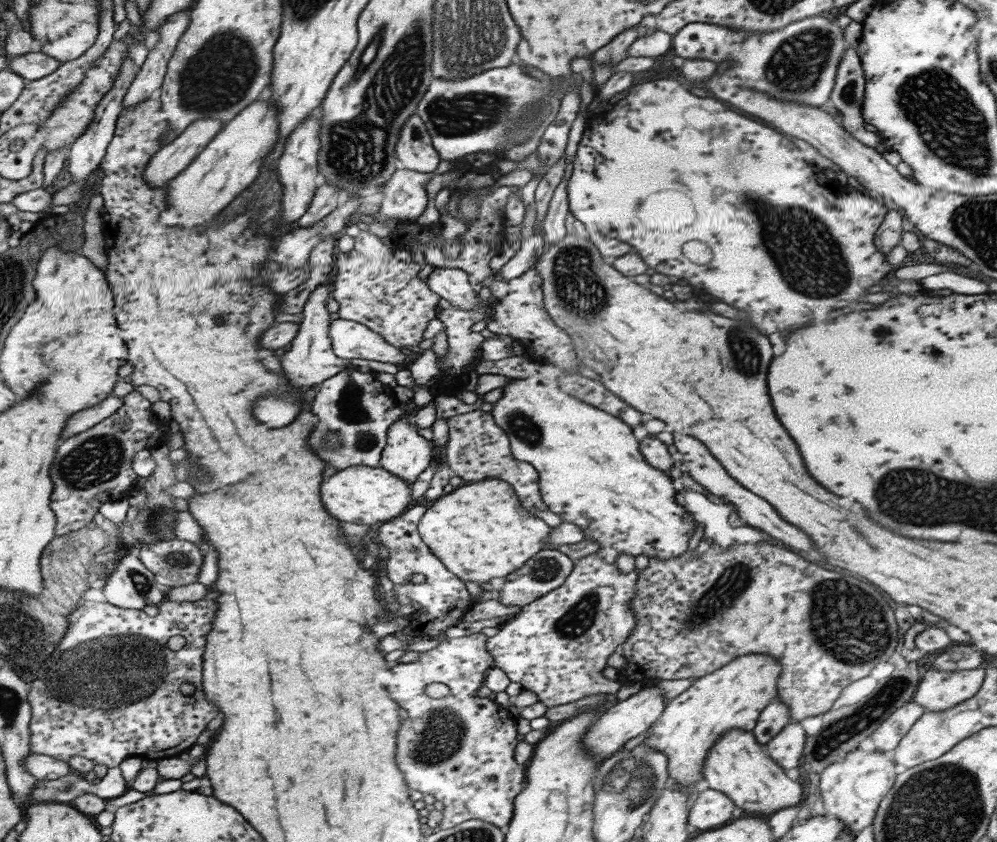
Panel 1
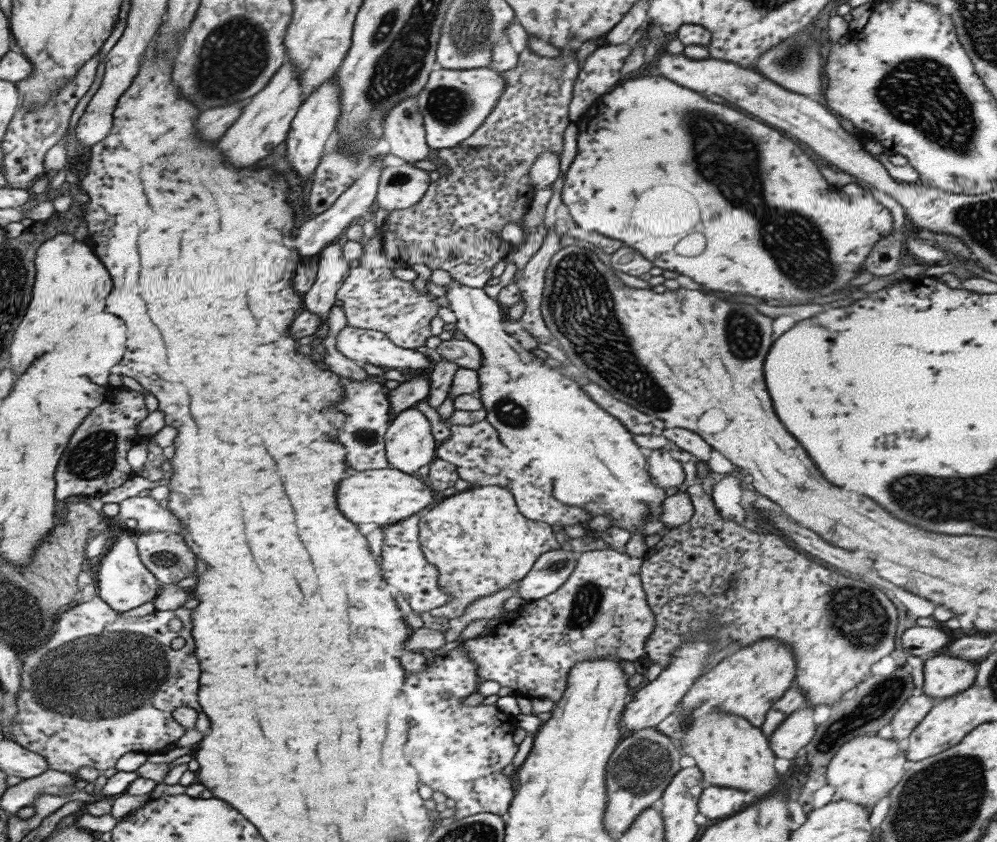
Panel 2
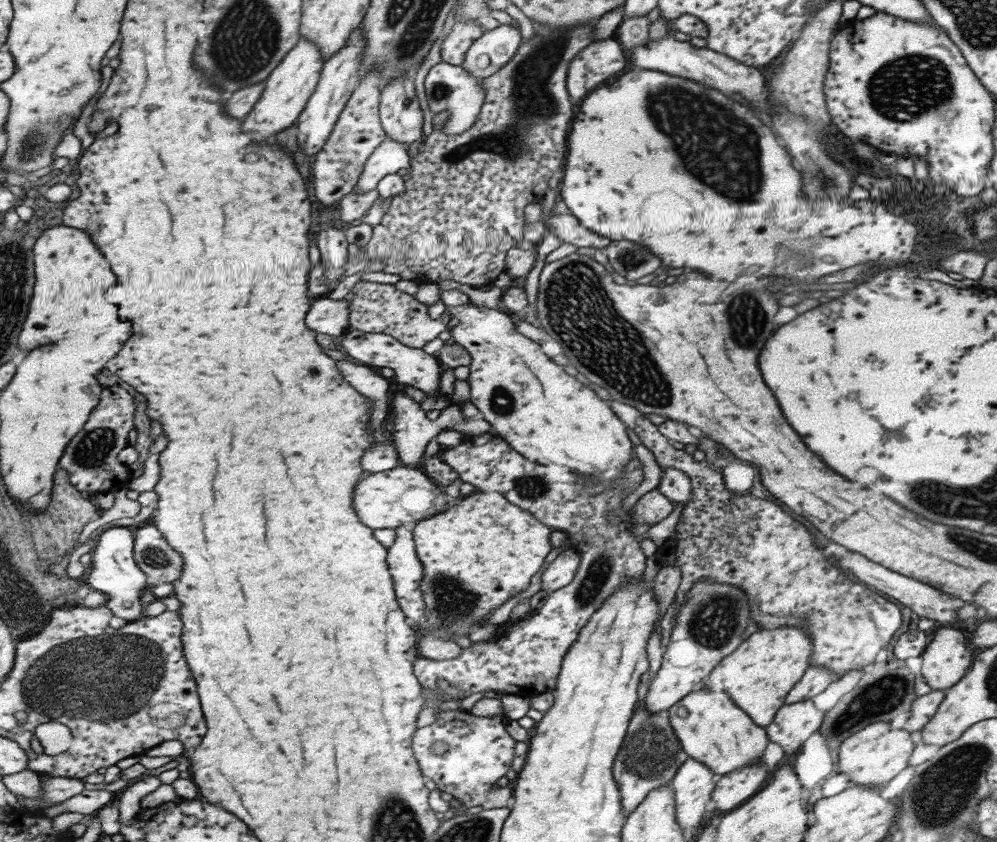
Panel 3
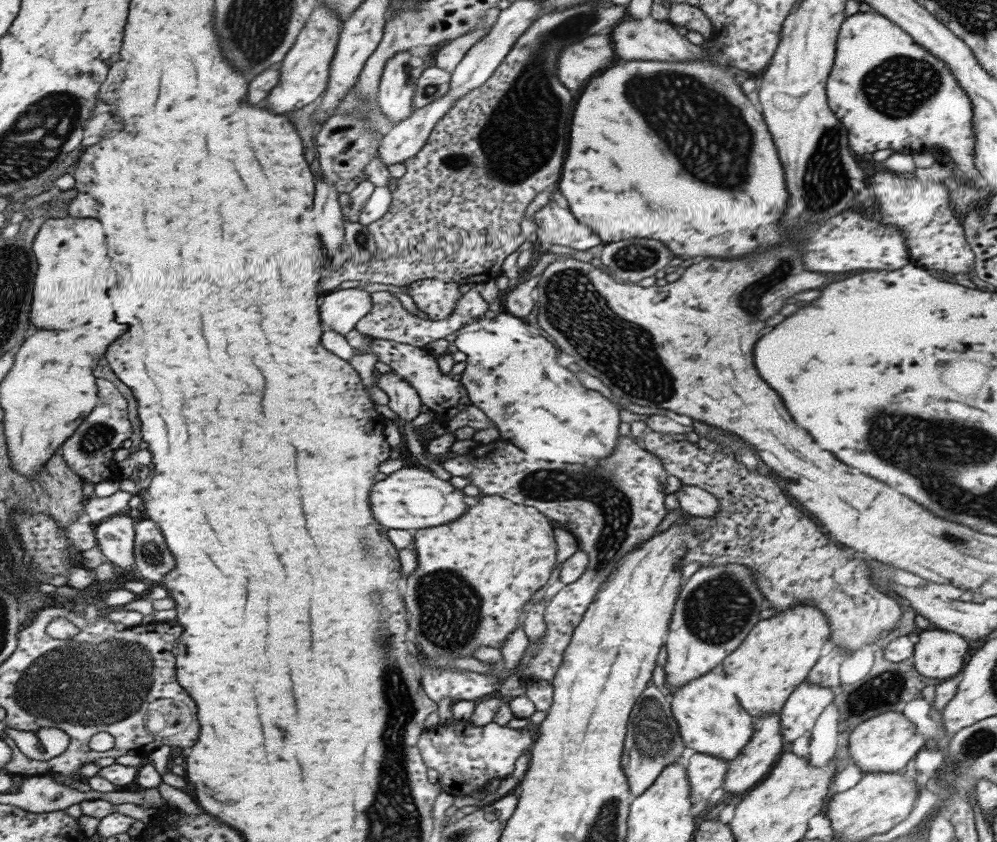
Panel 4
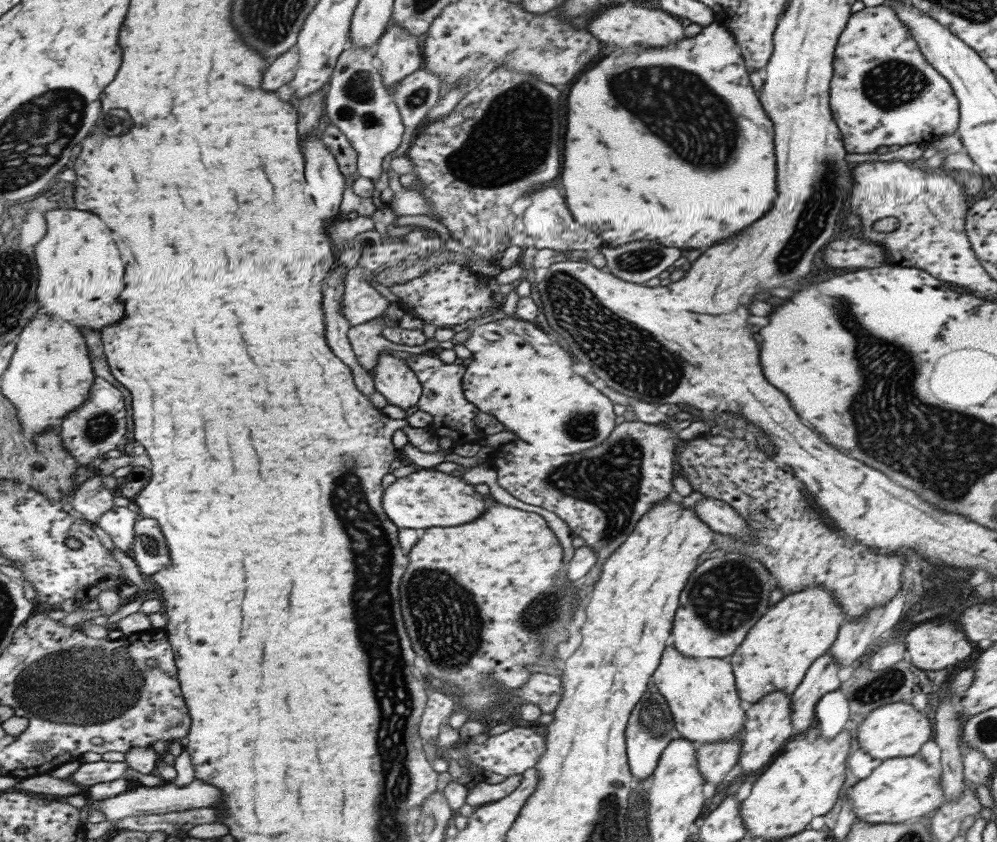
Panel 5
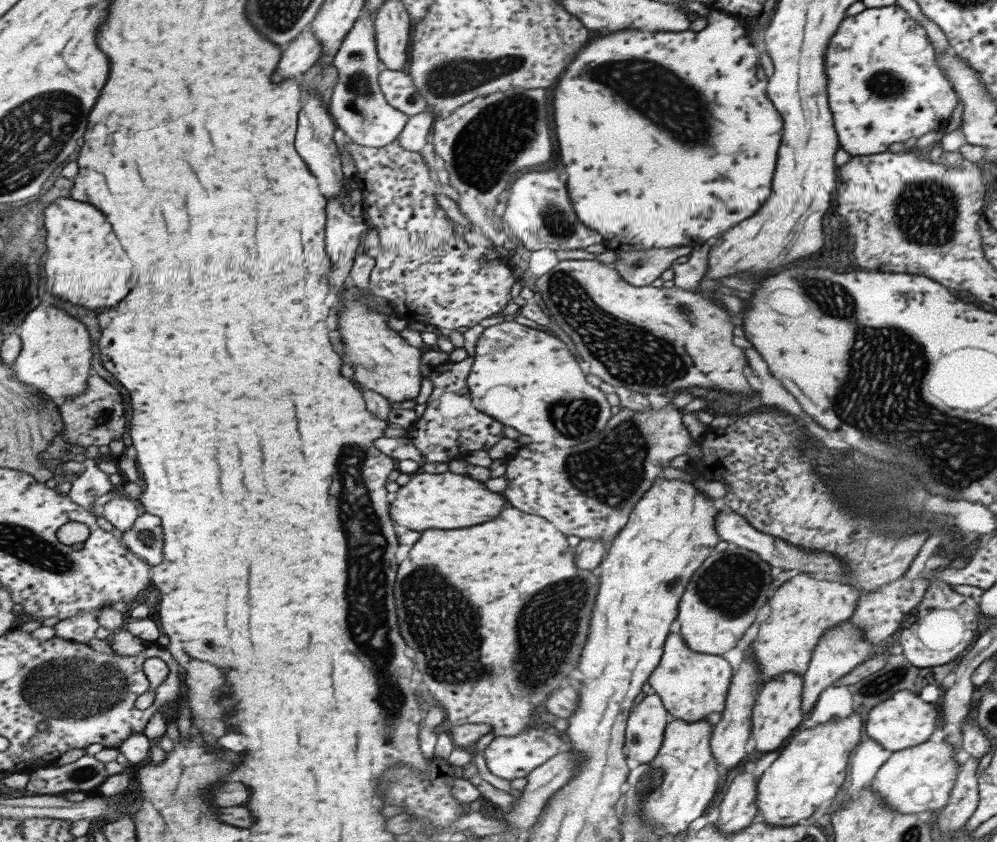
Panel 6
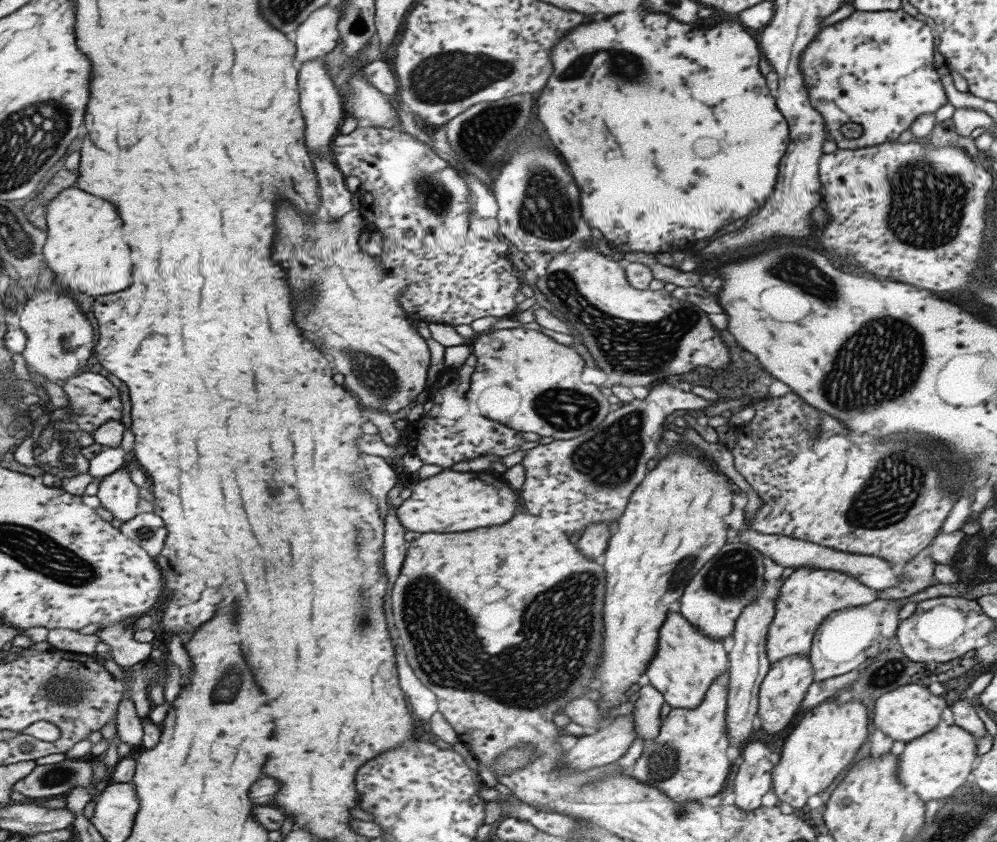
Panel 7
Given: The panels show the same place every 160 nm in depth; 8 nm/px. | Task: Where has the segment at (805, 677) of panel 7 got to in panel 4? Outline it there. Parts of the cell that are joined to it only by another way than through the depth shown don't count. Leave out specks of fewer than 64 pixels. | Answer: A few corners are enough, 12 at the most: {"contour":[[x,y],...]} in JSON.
{"contour":[[778,713],[756,717],[751,738],[727,762],[724,791],[741,794],[781,753]]}

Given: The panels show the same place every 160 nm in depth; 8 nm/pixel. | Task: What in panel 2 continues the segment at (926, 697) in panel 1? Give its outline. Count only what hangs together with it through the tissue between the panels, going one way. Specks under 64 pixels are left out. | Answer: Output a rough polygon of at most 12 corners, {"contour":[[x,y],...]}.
{"contour":[[938,653],[923,661],[935,702],[972,685],[975,663]]}

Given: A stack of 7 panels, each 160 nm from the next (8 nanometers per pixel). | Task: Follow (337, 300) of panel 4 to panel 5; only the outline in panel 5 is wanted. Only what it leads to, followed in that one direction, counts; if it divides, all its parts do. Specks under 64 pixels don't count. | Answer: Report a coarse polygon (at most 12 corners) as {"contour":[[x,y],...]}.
{"contour":[[347,272],[343,312],[353,326],[384,316],[392,302]]}

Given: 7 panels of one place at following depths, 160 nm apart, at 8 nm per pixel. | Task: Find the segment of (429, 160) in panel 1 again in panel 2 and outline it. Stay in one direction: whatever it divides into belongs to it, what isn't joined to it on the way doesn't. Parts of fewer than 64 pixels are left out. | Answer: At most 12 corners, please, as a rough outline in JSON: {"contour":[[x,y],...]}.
{"contour":[[417,99],[383,121],[390,154],[411,164],[433,158]]}

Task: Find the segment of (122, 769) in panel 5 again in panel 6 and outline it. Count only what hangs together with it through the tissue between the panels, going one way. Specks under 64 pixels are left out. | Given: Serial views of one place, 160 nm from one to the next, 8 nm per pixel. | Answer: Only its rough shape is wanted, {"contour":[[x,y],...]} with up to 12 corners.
{"contour":[[86,754],[66,765],[52,763],[29,775],[35,795],[84,792],[110,776]]}

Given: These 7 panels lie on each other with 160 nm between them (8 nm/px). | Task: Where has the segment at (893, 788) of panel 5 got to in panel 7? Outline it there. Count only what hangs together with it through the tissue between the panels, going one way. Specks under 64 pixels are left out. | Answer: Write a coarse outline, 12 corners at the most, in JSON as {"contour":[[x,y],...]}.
{"contour":[[942,723],[906,743],[898,779],[947,800],[970,781],[976,738]]}

